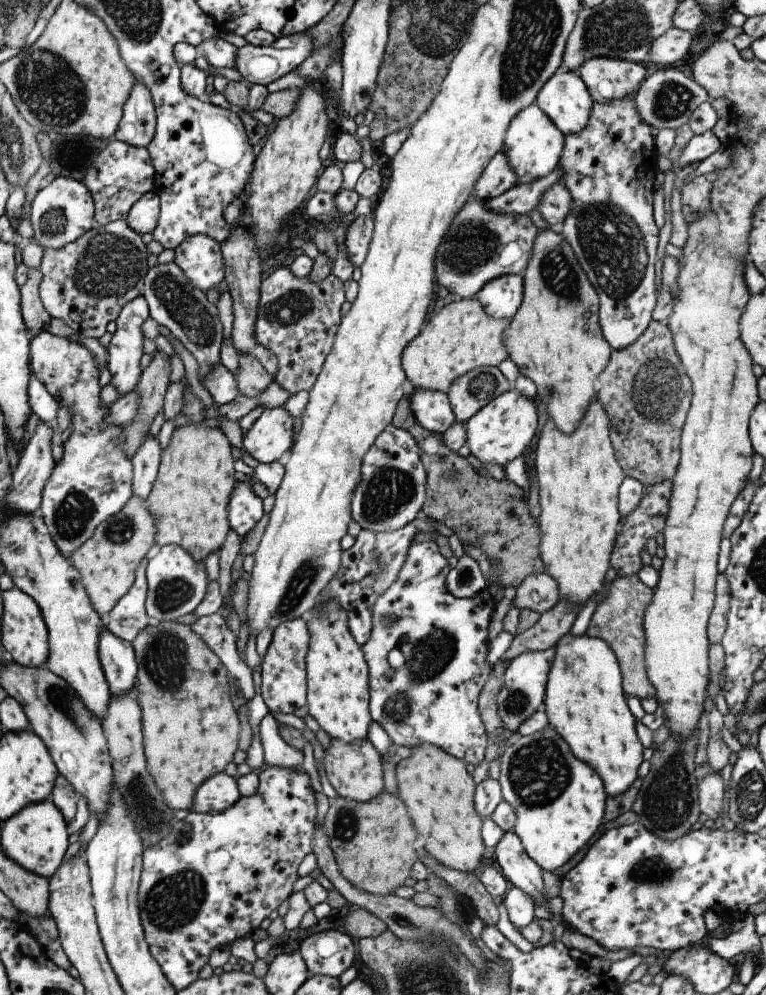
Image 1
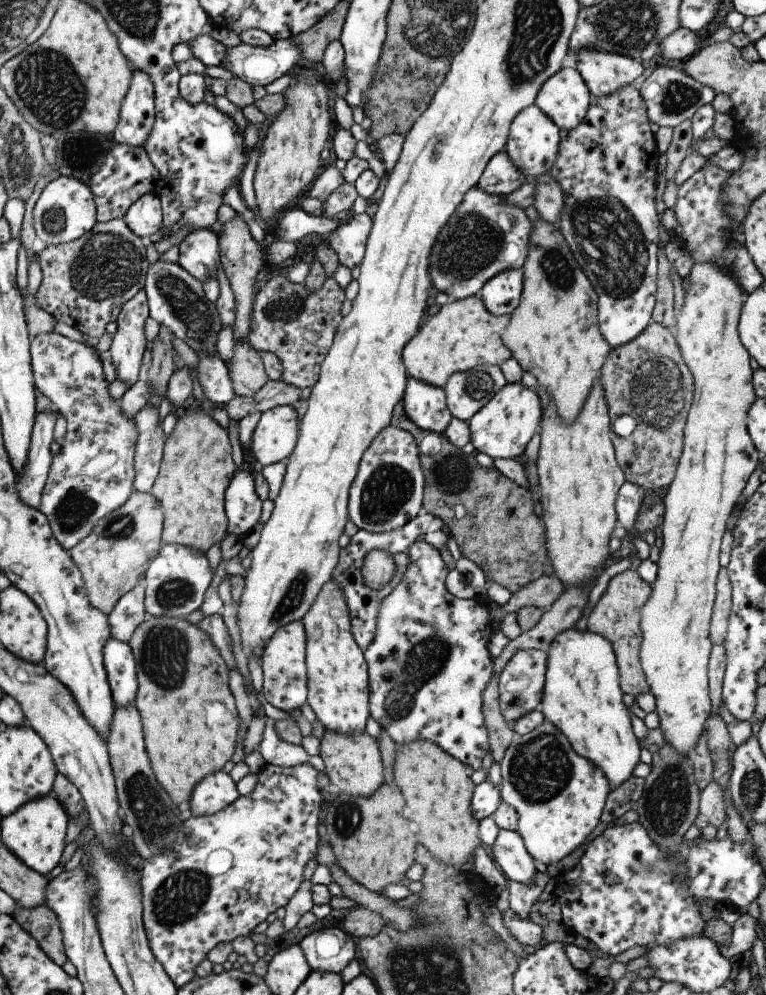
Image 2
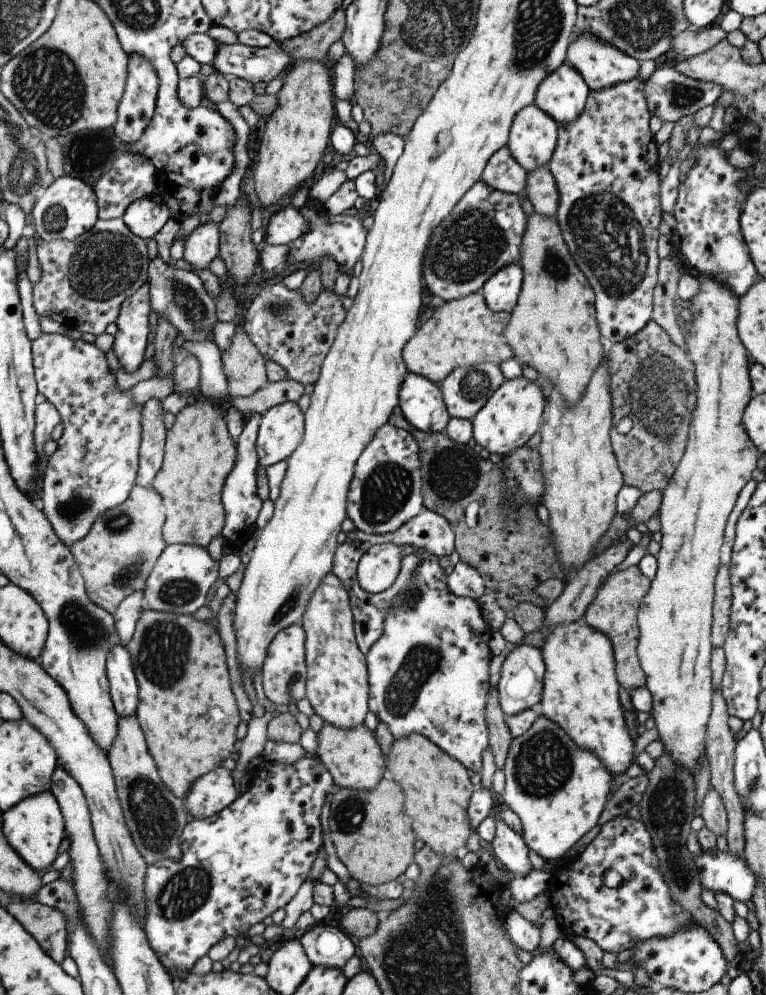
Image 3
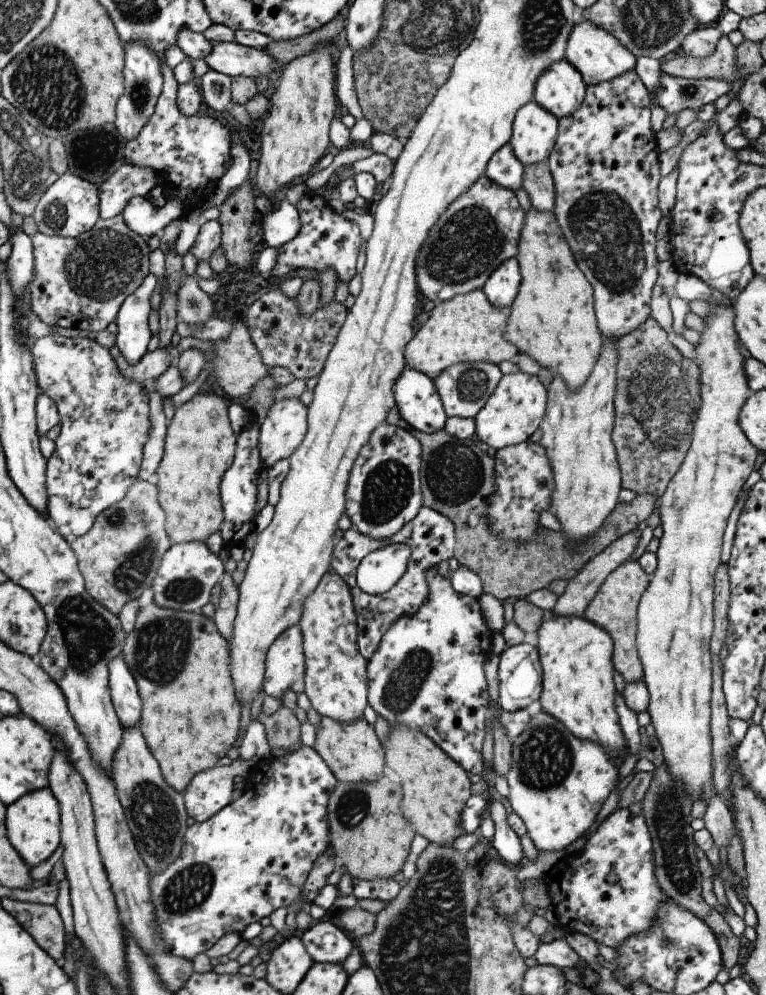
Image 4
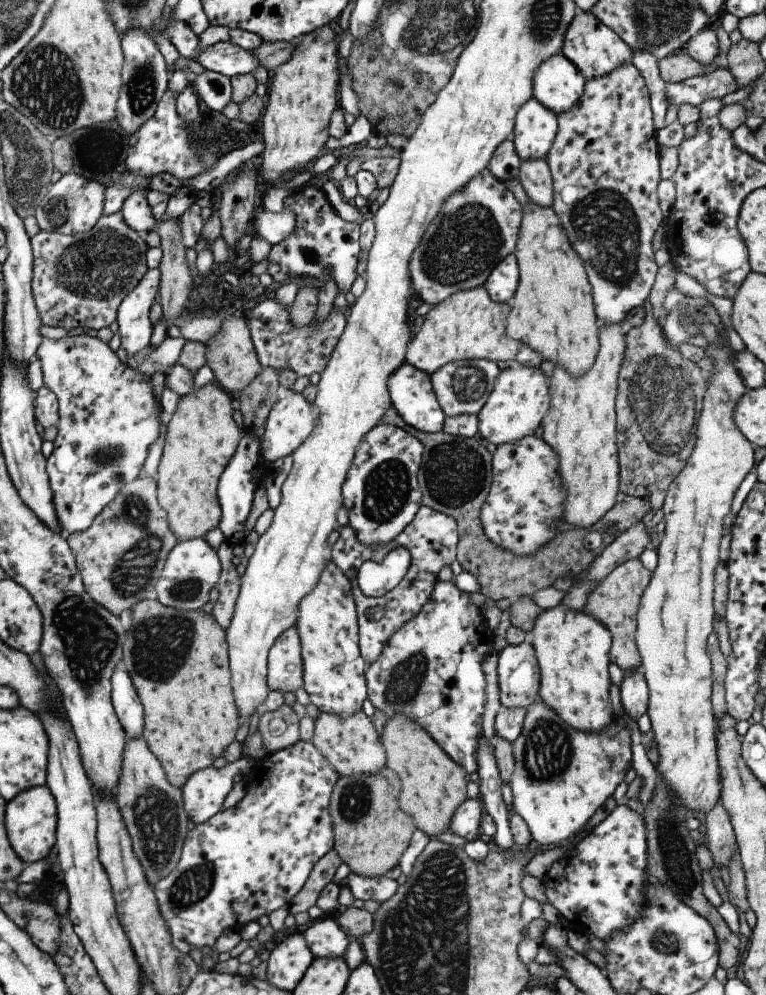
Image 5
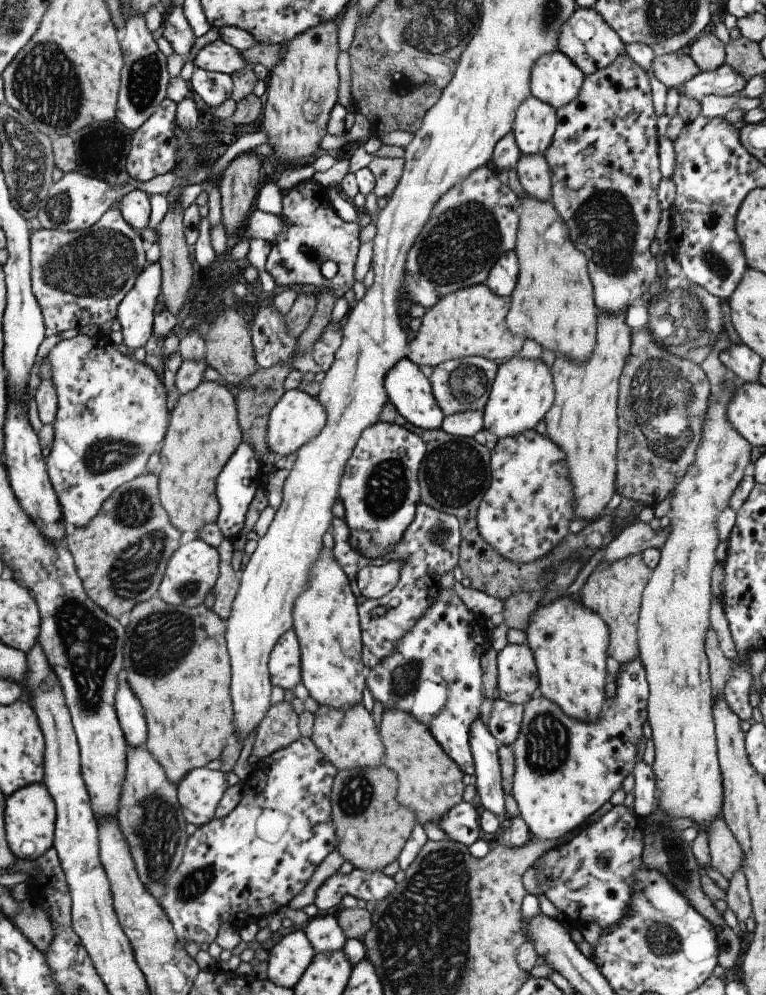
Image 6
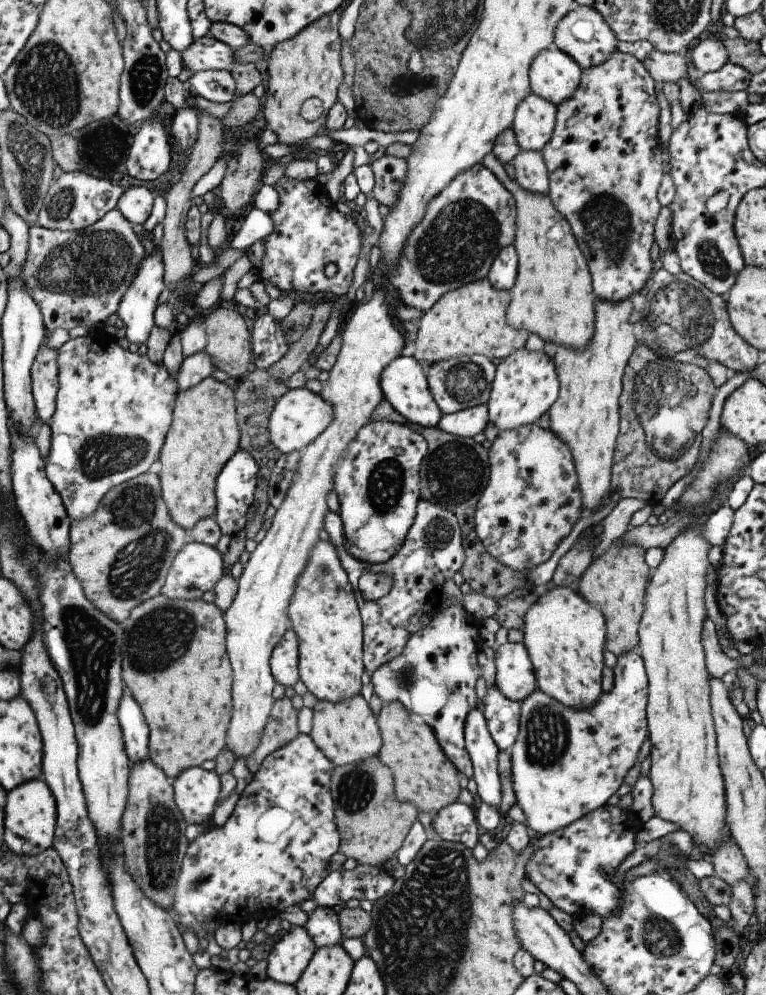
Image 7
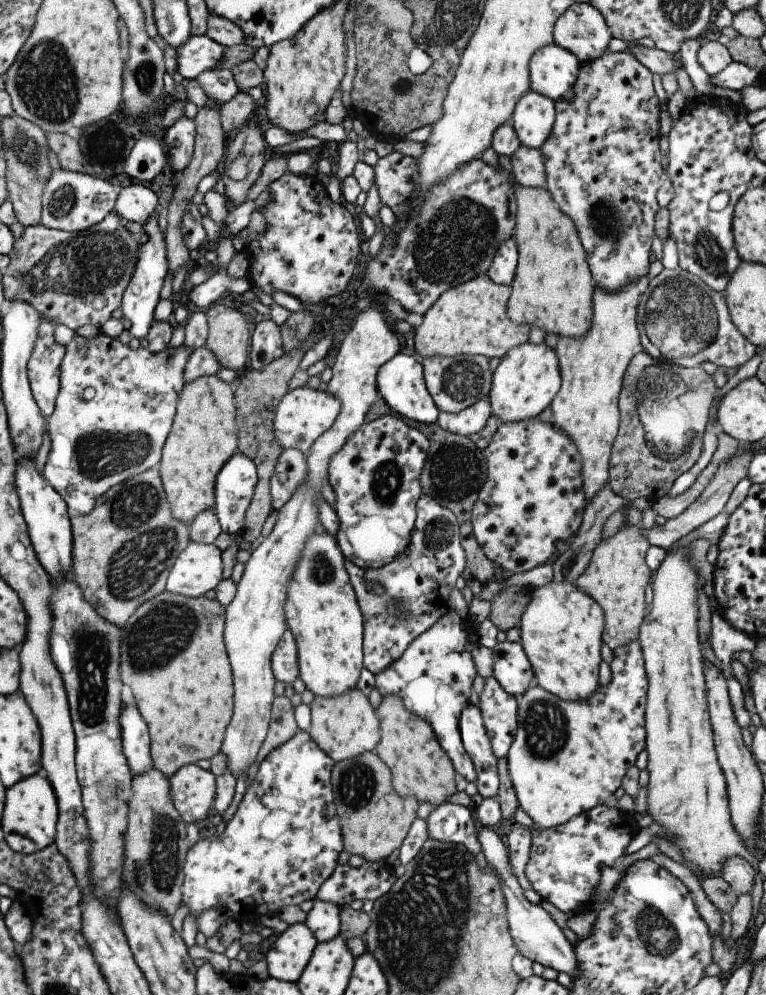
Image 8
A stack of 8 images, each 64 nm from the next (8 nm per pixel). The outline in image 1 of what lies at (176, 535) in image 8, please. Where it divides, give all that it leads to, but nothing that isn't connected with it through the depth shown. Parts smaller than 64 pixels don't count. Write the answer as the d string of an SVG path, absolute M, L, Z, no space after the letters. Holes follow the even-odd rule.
M133 494L116 515L101 522L94 534L71 554L70 560L80 571L82 584L94 610L104 618L133 586L136 568L144 556L150 556L157 550L157 526L146 502Z

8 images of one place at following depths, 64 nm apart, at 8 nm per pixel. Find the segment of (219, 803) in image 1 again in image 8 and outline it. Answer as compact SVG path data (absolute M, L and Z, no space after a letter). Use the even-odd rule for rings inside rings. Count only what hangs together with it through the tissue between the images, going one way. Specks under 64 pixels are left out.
M196 763L189 764L179 768L168 780L174 806L184 822L195 824L196 820L207 818L208 811L213 808L217 787L216 776L212 771L202 769Z

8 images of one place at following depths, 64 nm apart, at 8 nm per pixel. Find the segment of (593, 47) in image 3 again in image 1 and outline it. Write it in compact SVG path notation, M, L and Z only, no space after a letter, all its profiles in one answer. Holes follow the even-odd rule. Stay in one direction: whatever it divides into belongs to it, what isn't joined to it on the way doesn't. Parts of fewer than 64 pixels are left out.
M615 56L589 58L577 71L593 100L599 103L634 95L647 77L643 64Z

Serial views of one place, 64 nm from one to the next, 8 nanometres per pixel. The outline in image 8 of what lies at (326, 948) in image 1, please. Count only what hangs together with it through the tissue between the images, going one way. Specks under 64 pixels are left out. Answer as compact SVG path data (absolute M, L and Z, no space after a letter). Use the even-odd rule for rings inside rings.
M313 899L313 907L307 912L305 923L319 943L339 934L341 925L339 907L333 902Z

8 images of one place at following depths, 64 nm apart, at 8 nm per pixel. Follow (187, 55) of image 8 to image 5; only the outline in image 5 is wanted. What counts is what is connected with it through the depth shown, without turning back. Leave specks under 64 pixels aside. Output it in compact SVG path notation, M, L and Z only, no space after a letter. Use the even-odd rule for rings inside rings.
M220 41L202 49L196 61L200 62L206 71L214 71L228 78L252 73L256 67L260 66L250 51L230 41Z

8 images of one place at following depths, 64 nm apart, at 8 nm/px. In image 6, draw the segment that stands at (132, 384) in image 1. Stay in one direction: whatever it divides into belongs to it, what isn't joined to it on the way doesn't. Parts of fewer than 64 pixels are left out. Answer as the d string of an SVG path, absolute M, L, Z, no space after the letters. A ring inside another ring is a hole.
M148 263L117 308L123 343L131 350L145 346L153 335L154 308L161 293L161 264Z

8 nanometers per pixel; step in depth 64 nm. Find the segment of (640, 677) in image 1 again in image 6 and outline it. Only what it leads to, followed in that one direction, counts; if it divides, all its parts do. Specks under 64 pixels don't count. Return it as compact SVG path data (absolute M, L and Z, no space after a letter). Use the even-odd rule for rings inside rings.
M634 553L607 565L601 562L588 576L579 592L582 604L597 612L607 624L610 633L607 656L615 658L620 665L639 657L639 610L643 590L650 580L651 573L652 570L643 561L643 556Z

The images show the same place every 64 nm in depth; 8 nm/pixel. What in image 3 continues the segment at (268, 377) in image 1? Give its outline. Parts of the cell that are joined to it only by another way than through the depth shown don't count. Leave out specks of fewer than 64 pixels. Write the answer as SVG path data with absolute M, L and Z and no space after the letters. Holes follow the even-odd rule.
M238 325L227 350L221 350L221 363L227 394L237 397L252 396L267 383L265 358L248 338L243 326Z

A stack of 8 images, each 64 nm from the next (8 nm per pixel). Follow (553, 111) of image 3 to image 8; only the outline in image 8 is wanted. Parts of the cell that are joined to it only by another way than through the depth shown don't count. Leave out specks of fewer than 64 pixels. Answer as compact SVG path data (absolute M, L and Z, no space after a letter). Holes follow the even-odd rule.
M552 43L539 48L529 62L531 90L554 102L570 97L581 63L573 52Z

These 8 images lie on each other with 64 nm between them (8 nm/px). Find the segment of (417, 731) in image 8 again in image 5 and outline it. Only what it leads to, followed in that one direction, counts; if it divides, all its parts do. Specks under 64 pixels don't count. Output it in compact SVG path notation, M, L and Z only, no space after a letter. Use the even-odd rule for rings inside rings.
M406 715L387 718L381 741L385 748L387 767L399 776L399 807L415 820L418 829L431 839L436 839L436 834L449 830L454 811L467 799L467 772L442 750L420 724Z

